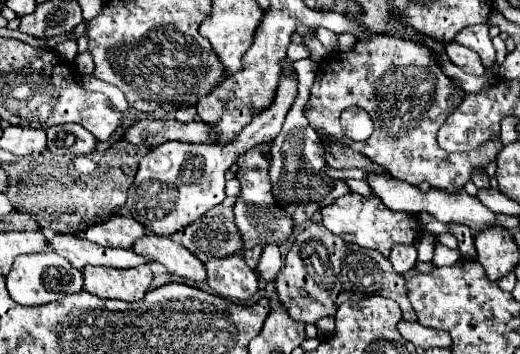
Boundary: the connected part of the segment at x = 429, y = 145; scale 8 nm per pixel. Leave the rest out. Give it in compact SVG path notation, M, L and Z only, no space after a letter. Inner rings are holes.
M377 35L369 41L357 41L349 53L337 51L321 61L311 97L305 105L305 117L315 131L323 129L331 139L345 141L345 145L385 167L393 177L411 185L427 181L431 187L453 191L463 187L475 169L483 169L495 161L501 151L499 137L469 153L445 153L437 145L439 127L457 109L461 99L463 91L443 75L439 61L425 45ZM351 105L363 107L375 123L373 135L363 143L349 141L339 123L341 113Z

